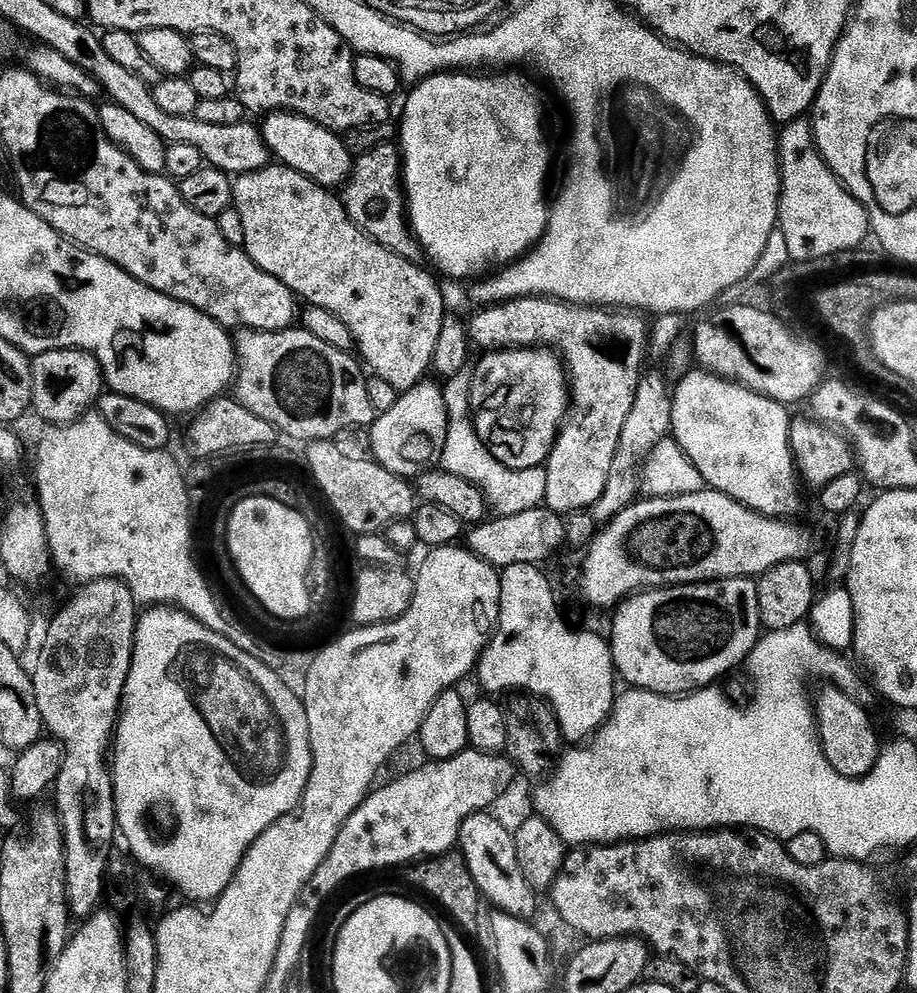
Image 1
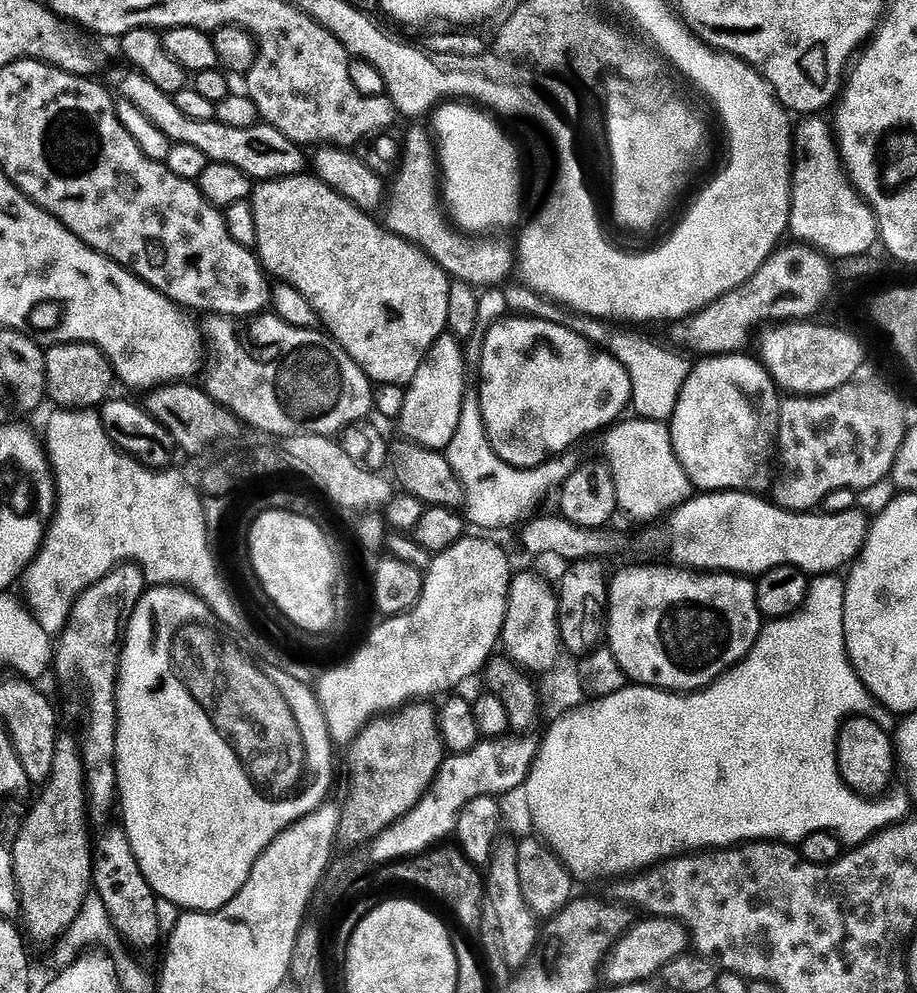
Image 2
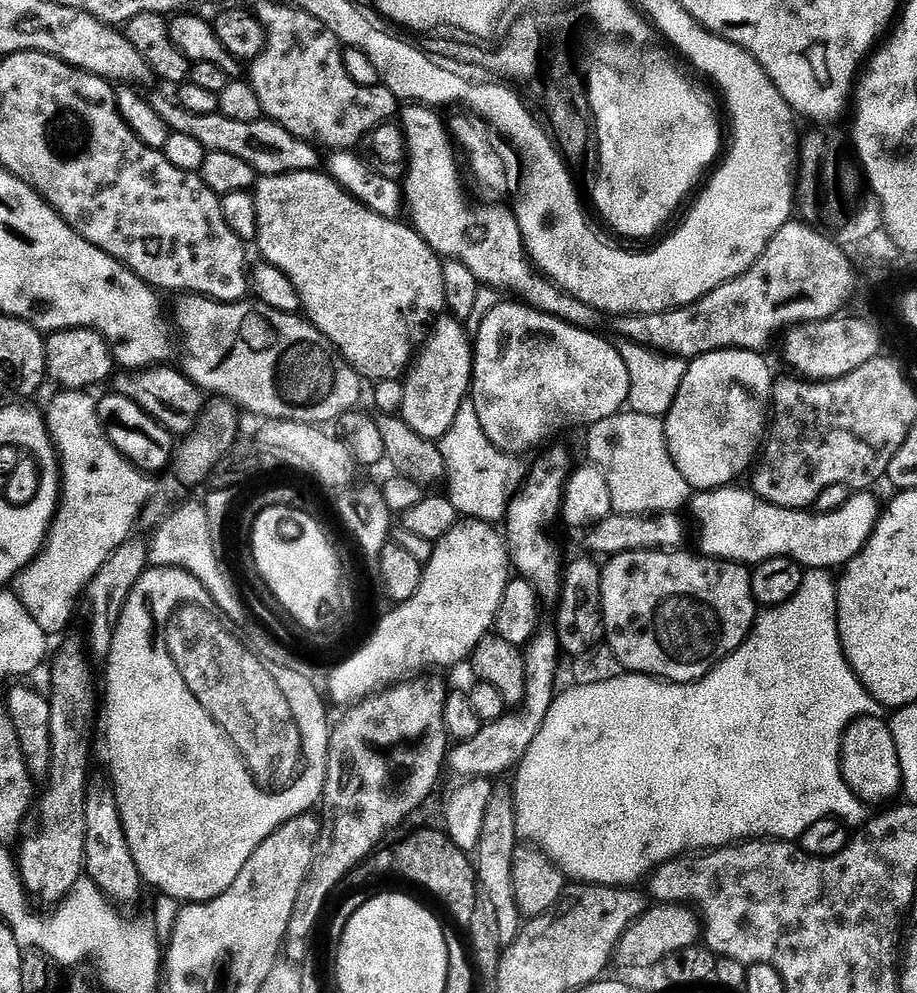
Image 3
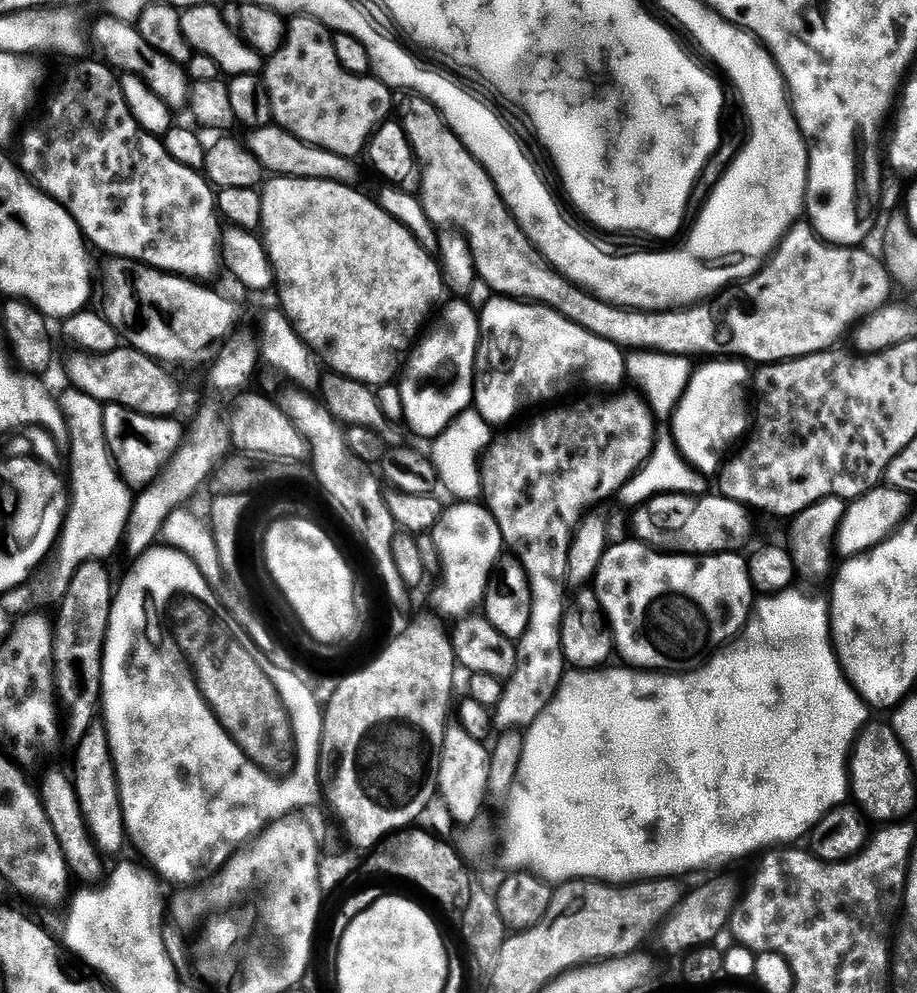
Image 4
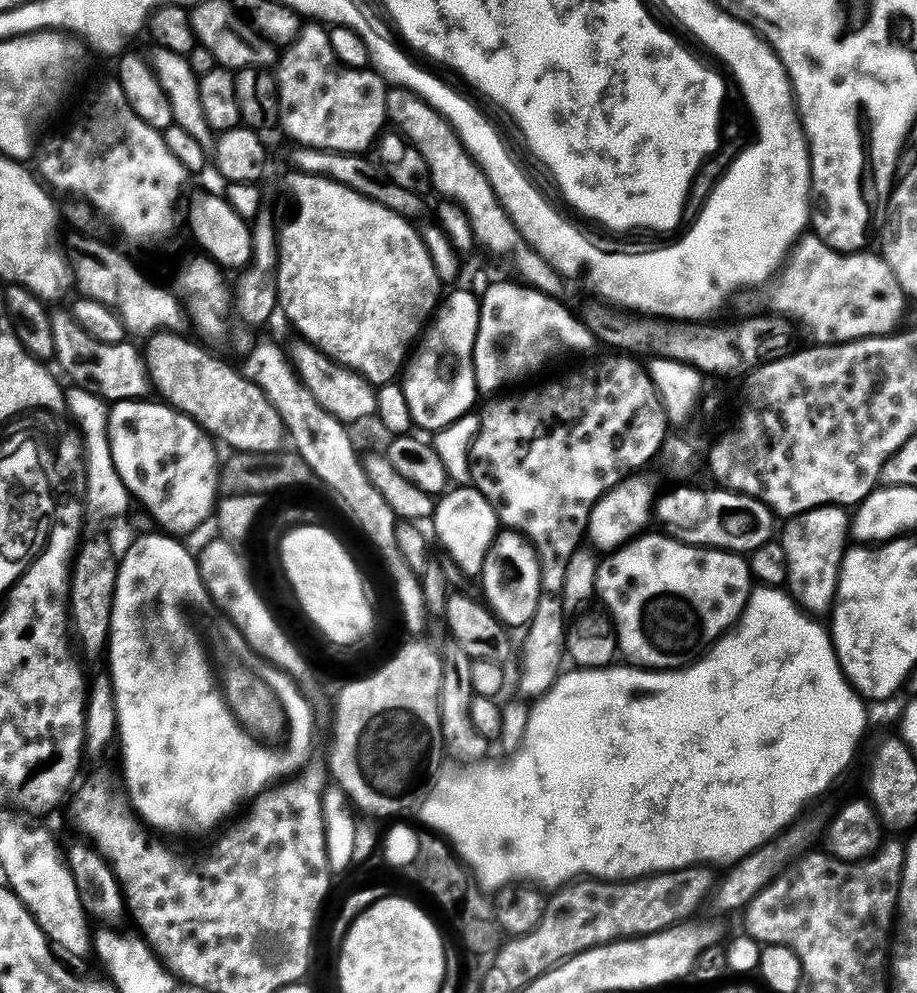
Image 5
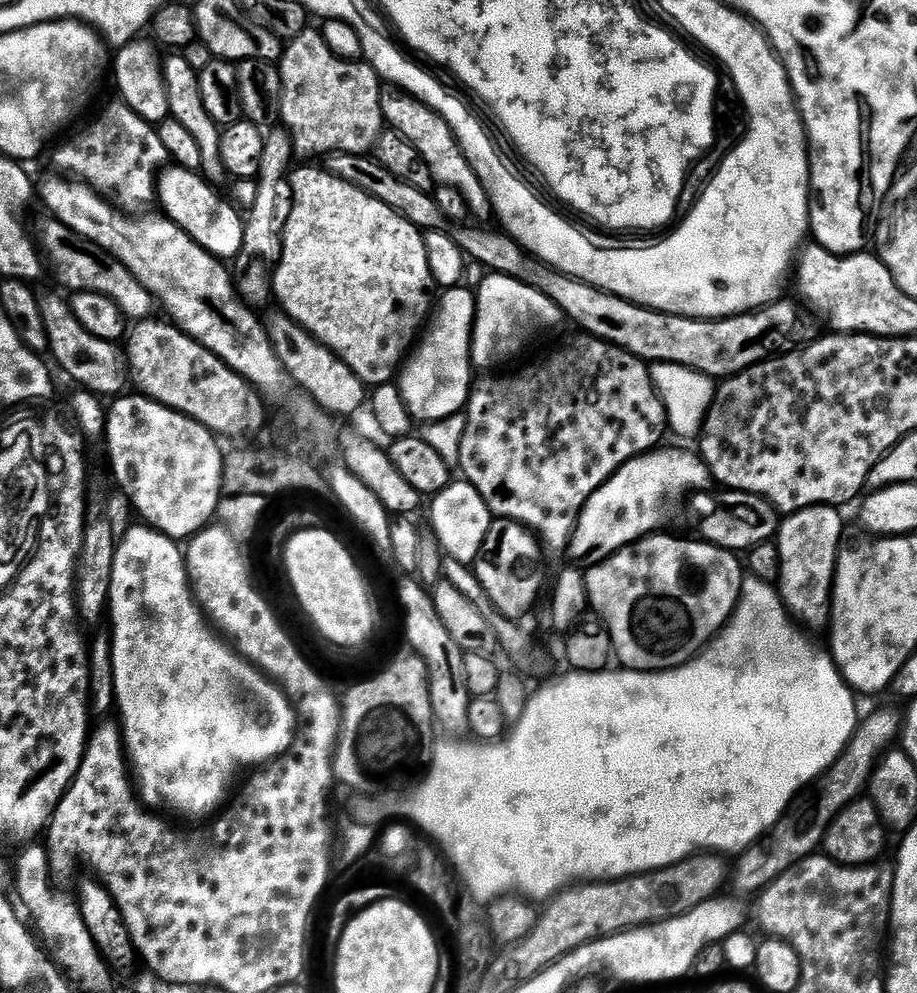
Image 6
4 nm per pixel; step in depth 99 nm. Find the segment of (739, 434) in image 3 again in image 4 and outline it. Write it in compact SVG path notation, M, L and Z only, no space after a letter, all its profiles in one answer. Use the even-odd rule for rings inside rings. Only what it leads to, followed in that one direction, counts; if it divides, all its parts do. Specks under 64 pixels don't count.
M712 358L701 364L704 365L697 367L690 376L684 396L671 417L670 435L680 455L685 452L721 452L727 457L745 439L750 428L750 368L740 358Z

